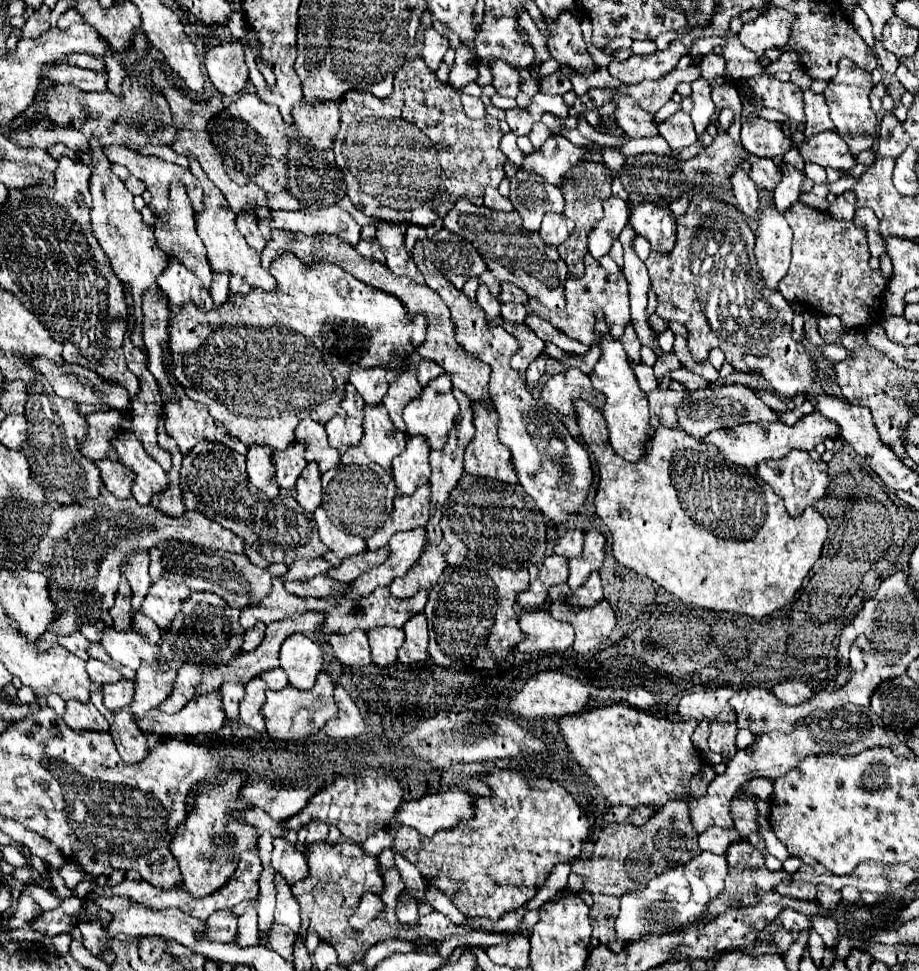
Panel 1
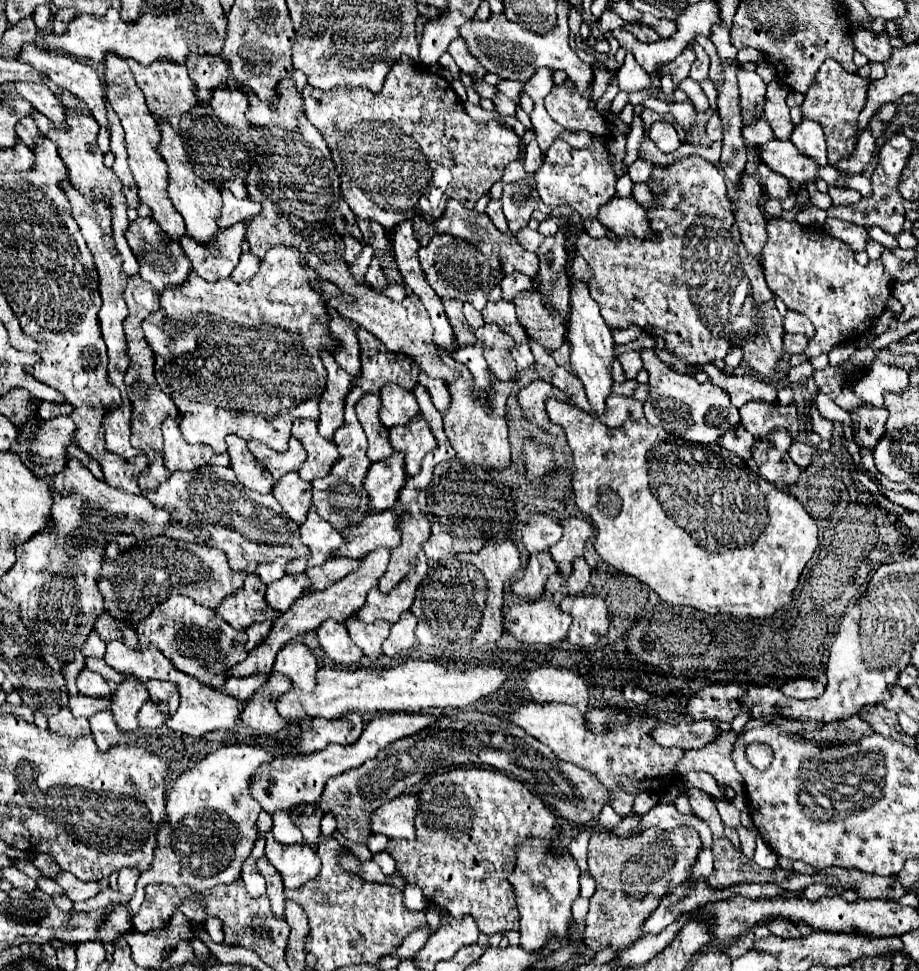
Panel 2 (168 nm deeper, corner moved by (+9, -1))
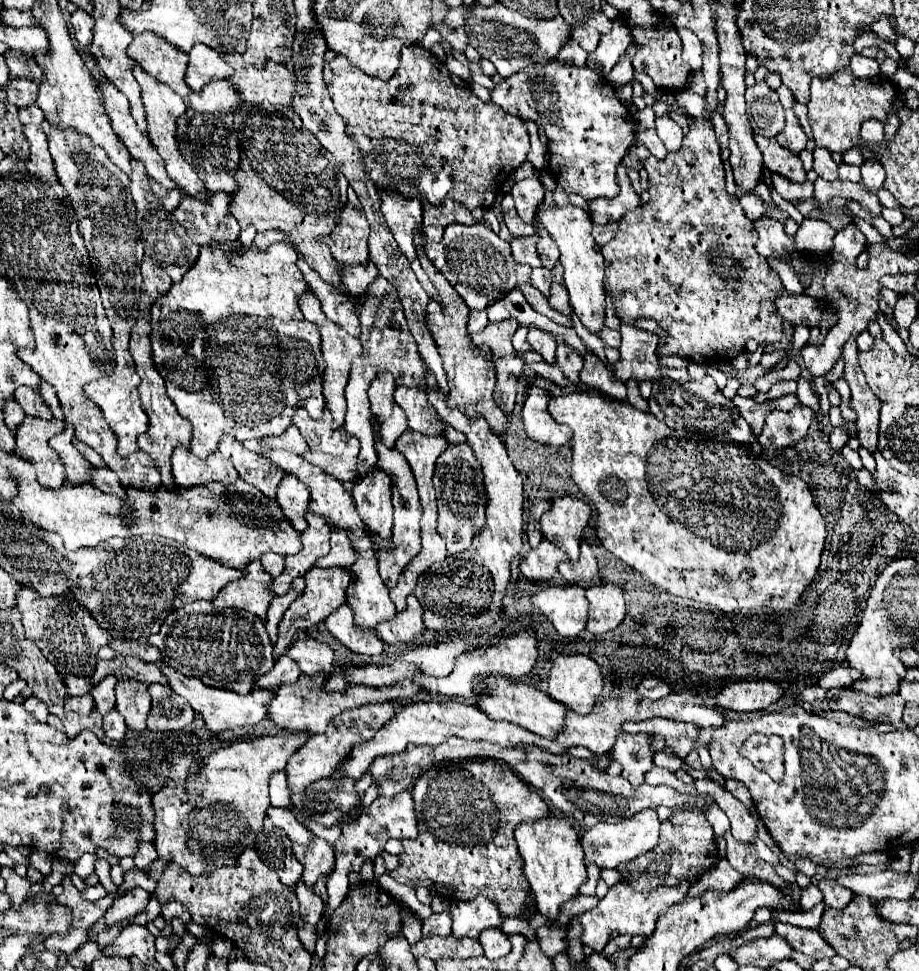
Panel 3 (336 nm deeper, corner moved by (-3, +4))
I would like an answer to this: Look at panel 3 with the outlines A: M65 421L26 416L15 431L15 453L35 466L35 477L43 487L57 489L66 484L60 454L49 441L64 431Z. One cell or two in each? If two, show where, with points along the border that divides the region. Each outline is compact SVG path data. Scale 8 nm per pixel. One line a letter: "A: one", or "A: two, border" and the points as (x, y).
A: one

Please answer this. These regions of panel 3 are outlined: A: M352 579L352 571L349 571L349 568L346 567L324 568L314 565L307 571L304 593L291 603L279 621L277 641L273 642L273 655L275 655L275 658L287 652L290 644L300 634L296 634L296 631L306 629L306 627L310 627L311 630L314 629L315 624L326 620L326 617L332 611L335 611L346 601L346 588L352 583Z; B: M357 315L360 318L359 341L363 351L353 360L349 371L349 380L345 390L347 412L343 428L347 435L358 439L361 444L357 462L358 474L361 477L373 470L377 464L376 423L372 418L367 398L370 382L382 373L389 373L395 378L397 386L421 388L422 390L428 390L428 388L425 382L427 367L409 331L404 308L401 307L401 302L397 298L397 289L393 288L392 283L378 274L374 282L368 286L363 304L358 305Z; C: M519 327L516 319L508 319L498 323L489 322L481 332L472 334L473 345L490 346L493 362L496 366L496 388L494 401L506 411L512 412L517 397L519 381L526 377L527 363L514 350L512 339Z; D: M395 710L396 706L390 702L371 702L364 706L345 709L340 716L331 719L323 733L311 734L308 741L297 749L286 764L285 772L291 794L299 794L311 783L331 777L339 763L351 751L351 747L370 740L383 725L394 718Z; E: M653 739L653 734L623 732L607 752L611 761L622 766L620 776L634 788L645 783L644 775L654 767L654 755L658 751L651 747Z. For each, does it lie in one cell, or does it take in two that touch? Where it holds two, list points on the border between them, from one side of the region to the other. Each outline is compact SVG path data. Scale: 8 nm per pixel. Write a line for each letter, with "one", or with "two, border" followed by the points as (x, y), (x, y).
A: one
B: one
C: one
D: one
E: one

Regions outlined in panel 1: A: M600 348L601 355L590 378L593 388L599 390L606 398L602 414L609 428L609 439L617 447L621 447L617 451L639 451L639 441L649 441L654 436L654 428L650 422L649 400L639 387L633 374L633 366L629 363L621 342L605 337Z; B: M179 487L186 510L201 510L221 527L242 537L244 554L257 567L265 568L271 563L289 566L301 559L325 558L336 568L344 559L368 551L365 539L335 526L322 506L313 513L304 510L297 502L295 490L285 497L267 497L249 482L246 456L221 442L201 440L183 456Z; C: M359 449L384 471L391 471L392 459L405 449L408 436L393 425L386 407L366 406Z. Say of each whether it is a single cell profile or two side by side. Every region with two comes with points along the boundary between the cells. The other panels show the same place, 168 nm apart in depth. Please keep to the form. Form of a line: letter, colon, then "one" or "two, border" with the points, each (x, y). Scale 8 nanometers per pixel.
A: one
B: two, border (313, 513), (318, 537), (329, 549), (324, 557)
C: one

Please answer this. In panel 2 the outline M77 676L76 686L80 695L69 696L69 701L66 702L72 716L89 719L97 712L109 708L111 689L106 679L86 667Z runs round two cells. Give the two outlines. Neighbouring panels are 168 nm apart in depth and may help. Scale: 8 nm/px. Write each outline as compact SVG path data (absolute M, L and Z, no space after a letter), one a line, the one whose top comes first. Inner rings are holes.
M84 667L77 676L76 686L80 695L93 699L107 699L111 695L106 679L100 674Z
M69 696L69 701L66 702L69 712L72 716L90 718L92 715L106 710L111 705L111 699L93 699L91 696Z

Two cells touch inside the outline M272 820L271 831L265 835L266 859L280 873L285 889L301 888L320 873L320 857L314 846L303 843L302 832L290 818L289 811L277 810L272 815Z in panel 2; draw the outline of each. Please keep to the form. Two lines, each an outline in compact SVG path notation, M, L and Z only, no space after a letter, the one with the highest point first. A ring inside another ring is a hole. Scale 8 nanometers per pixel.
M277 810L272 815L271 831L274 839L281 844L302 844L304 839L302 832L290 818L289 811Z
M272 831L265 838L266 859L280 873L285 889L301 888L320 873L321 860L314 846L281 844L274 839Z

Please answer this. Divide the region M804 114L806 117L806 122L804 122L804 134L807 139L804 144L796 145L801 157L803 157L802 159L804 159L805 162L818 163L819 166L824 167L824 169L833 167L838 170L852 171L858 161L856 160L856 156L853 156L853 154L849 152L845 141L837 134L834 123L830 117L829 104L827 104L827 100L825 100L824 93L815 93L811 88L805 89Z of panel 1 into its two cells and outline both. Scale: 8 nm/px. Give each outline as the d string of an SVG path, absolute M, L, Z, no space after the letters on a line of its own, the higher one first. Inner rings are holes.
M811 88L805 89L804 114L806 117L806 122L804 122L806 138L811 138L823 131L835 130L824 93L815 93Z
M836 130L818 133L796 147L805 162L818 163L824 169L833 167L850 172L858 162Z

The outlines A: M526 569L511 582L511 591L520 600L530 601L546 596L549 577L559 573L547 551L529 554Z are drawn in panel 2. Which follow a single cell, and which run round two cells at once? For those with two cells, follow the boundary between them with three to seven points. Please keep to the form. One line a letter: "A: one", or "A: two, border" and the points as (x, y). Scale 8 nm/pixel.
A: one

